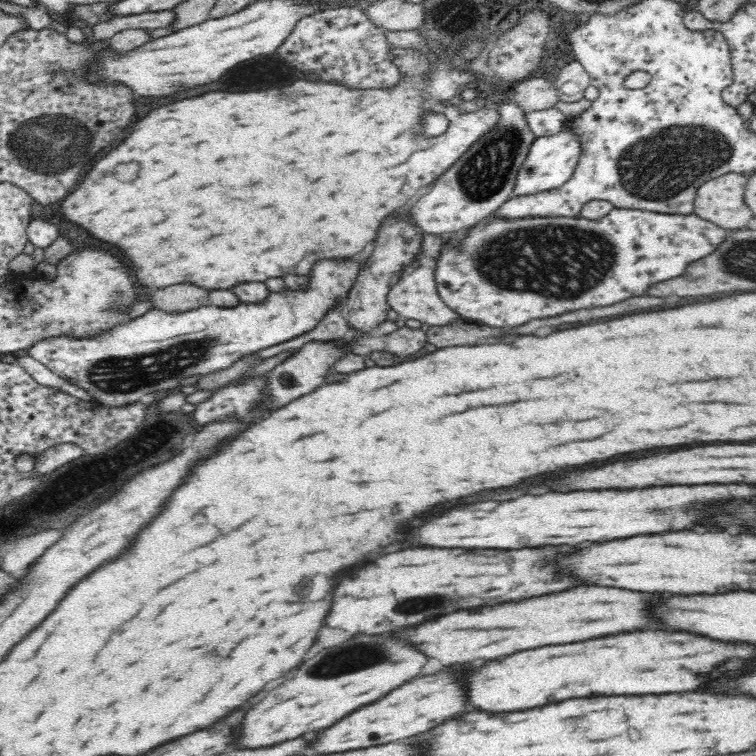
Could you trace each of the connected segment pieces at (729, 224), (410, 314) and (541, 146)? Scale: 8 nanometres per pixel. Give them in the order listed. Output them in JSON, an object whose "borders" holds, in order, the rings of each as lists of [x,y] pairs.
{"borders":[[[[733,172],[708,180],[696,190],[693,213],[730,232],[746,228],[753,217],[744,202],[746,184],[748,176]]],[[[413,265],[403,271],[391,285],[387,294],[387,303],[399,317],[420,320],[422,324],[430,324],[430,326],[444,326],[448,322],[454,322],[458,316],[452,310],[448,310],[448,306],[440,300],[436,290],[434,270]]],[[[566,126],[560,134],[536,138],[526,162],[522,164],[520,172],[516,175],[512,196],[520,198],[520,196],[532,196],[532,194],[560,188],[572,176],[580,153],[581,142],[577,141],[572,131],[567,130]]]]}

